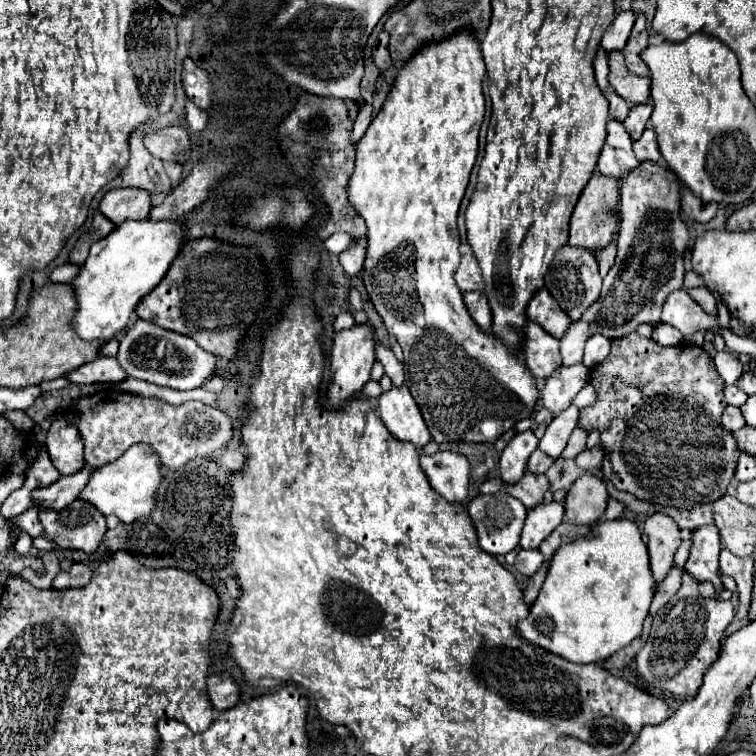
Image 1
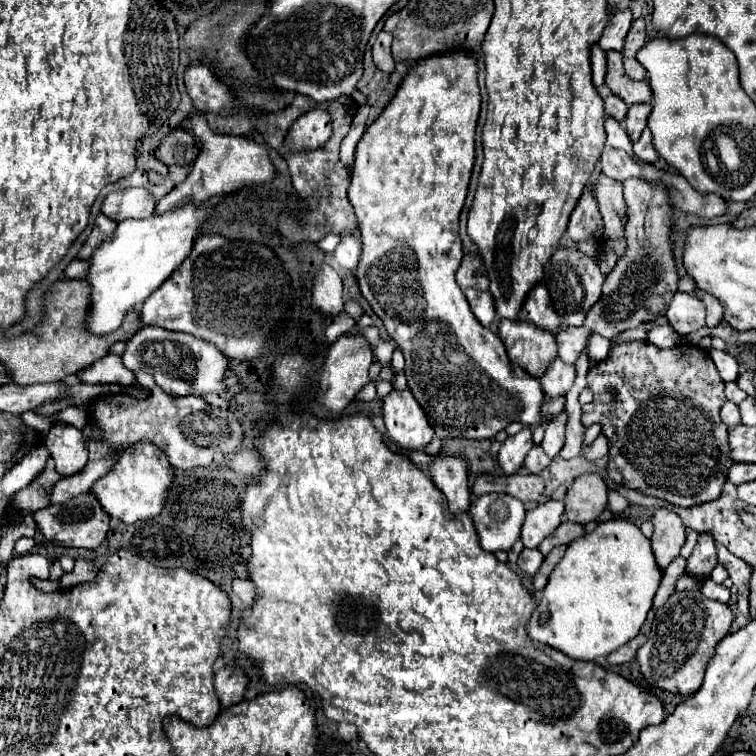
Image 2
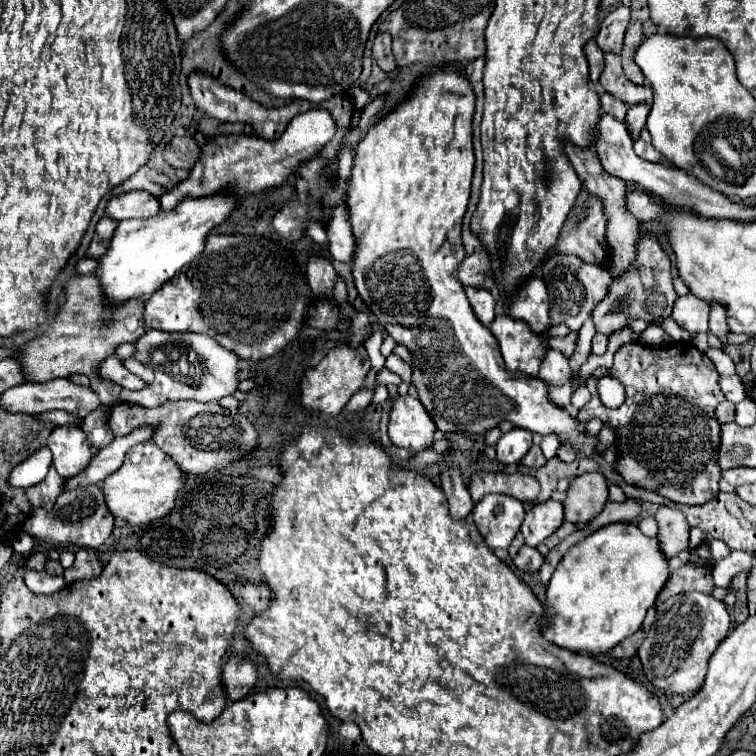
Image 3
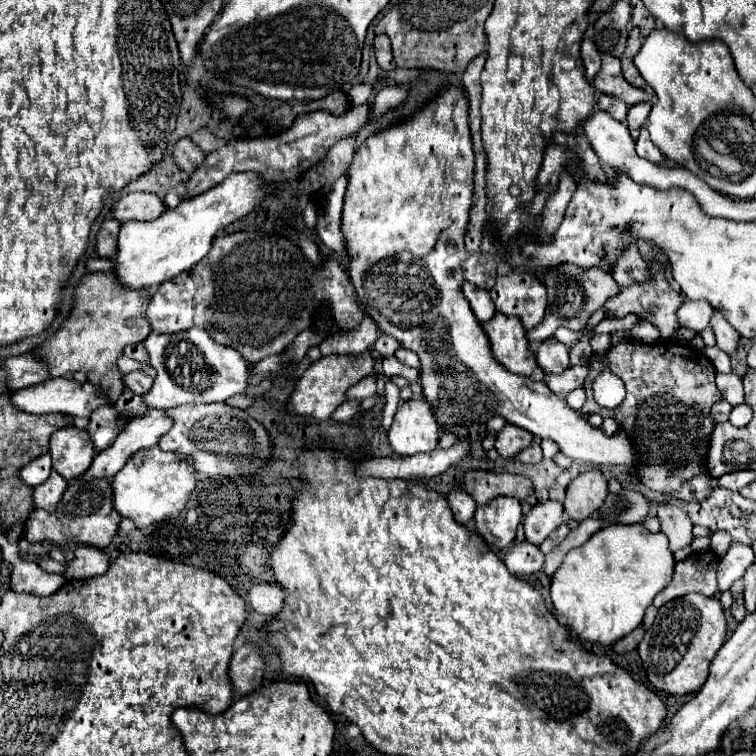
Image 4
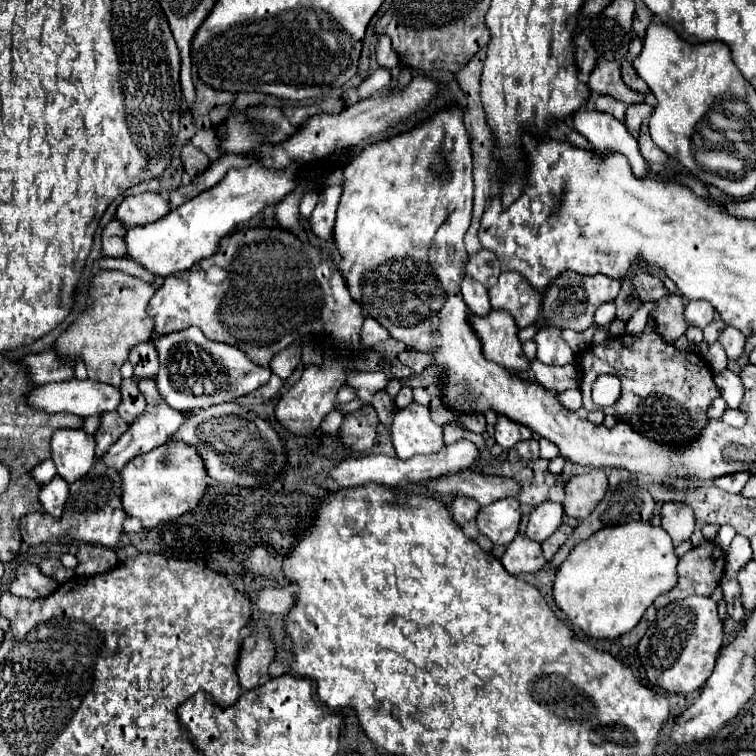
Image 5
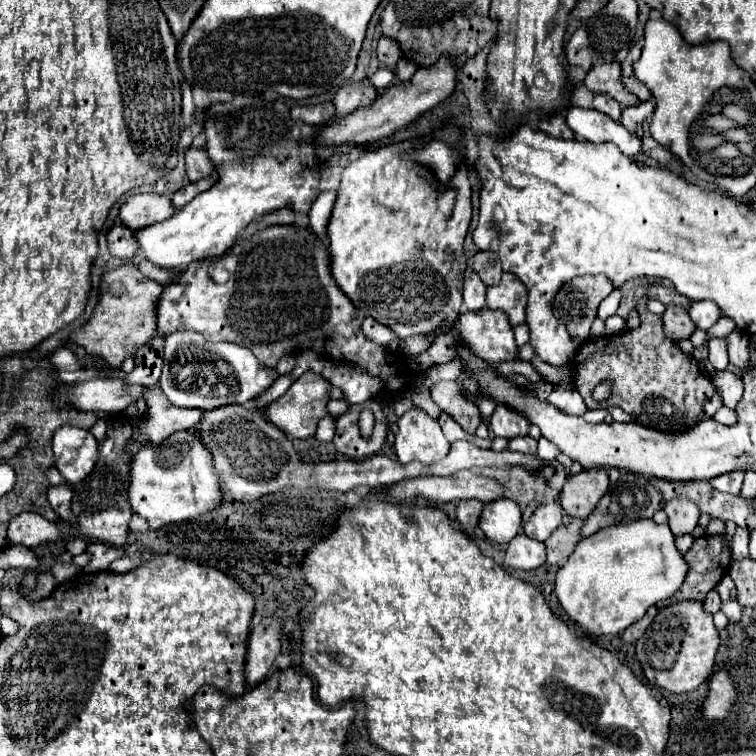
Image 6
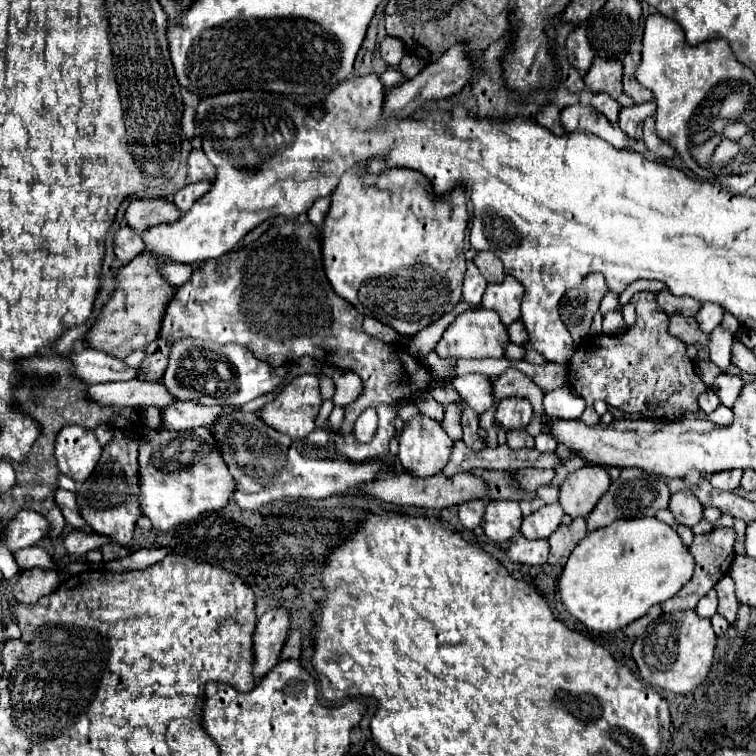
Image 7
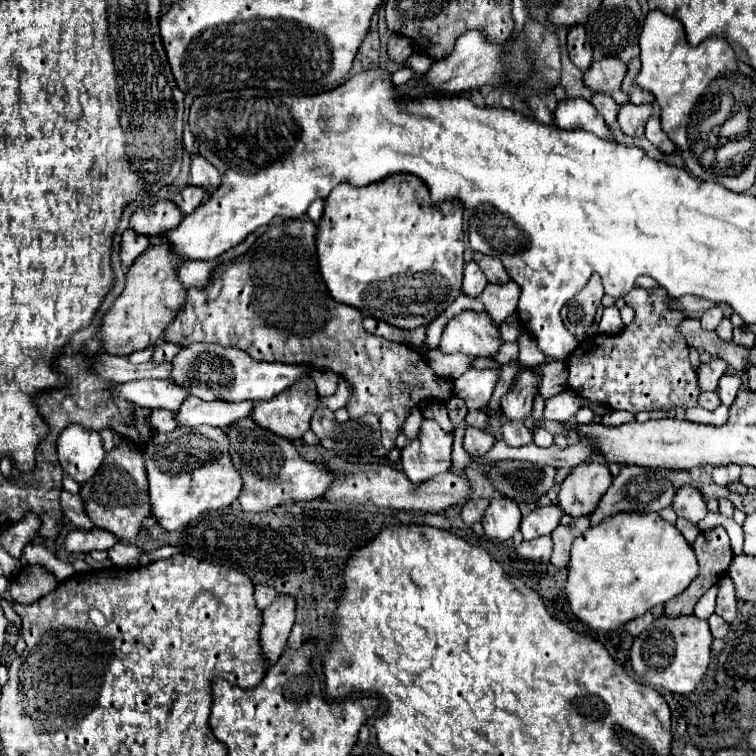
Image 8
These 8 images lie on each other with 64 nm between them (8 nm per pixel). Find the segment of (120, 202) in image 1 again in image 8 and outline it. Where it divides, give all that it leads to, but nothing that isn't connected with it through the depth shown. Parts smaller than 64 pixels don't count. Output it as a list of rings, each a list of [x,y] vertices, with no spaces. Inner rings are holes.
[[[160,200],[154,206],[138,208],[130,218],[130,228],[152,238],[166,236],[168,230],[176,228],[182,222],[184,214],[176,208],[174,202]]]

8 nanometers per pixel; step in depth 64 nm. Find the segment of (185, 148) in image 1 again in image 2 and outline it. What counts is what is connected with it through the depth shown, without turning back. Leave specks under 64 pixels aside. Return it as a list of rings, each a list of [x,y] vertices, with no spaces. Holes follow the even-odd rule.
[[[172,130],[156,148],[156,156],[168,166],[190,166],[194,162],[194,150],[196,140],[192,138],[192,134],[184,130]]]

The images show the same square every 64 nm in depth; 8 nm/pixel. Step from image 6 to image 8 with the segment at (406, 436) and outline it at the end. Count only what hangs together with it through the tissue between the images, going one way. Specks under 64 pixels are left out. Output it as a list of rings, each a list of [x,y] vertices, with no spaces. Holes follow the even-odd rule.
[[[424,420],[420,436],[402,448],[400,462],[412,484],[448,472],[452,468],[452,434],[446,434],[436,422]]]

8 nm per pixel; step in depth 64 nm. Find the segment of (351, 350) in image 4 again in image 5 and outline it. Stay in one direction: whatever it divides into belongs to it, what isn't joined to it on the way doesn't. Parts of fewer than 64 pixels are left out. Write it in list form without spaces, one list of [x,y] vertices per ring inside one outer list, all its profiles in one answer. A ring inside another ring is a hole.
[[[368,316],[368,318],[364,320],[364,326],[362,326],[362,344],[364,344],[366,348],[372,348],[372,346],[376,346],[378,342],[384,342],[384,340],[388,340],[388,338],[390,338],[388,330],[382,328],[372,316]]]

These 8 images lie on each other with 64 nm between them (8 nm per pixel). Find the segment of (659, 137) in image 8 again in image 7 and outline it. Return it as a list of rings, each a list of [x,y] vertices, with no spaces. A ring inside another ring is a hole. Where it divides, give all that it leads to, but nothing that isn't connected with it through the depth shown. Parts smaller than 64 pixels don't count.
[[[652,116],[644,120],[644,144],[646,144],[646,148],[648,148],[654,156],[658,156],[658,158],[672,158],[672,156],[674,156],[674,148],[668,146],[668,142],[664,142],[664,140],[660,140],[660,138],[656,136],[654,118],[652,118]]]

